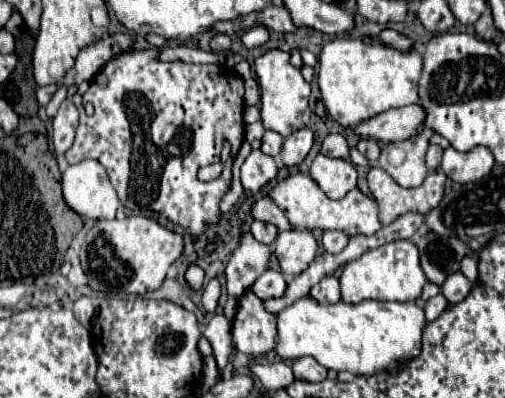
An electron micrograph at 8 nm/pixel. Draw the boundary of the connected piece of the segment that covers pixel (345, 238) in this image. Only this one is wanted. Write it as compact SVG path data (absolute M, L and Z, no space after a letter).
M325 231L323 235L323 249L327 253L341 253L345 249L345 245L349 243L349 235L345 235L343 231Z

